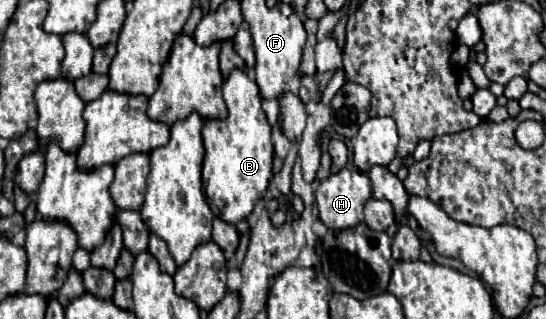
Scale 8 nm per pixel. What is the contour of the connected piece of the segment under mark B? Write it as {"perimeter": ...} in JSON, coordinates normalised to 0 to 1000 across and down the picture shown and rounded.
{"perimeter":[[[430,216],[408,260],[408,310],[416,323],[416,373],[383,373],[372,392],[372,605],[394,680],[434,705],[467,649],[500,555],[500,448],[496,392],[478,342],[471,260],[441,216]]]}

